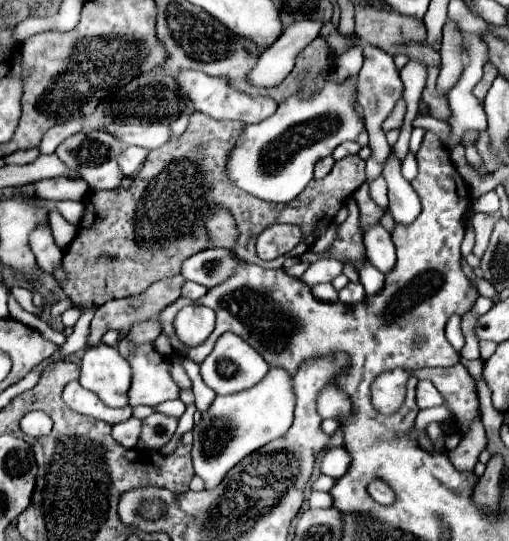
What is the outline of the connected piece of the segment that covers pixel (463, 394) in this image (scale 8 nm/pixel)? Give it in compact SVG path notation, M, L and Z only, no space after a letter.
M457 363L453 367L435 367L421 371L419 379L429 379L445 399L445 407L453 413L459 423L461 433L465 435L471 423L479 417L479 395L477 381L469 371Z

